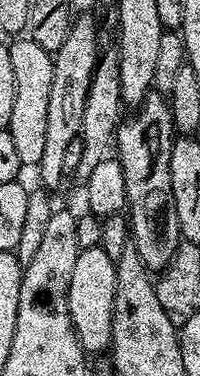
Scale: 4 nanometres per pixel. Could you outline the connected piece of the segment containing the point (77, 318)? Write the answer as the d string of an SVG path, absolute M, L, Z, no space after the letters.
M95 247L80 248L77 263L73 266L73 278L69 278L69 318L73 322L73 330L79 339L84 353L106 353L111 346L113 330L113 294L117 291L117 270L115 260L105 254L105 250Z

